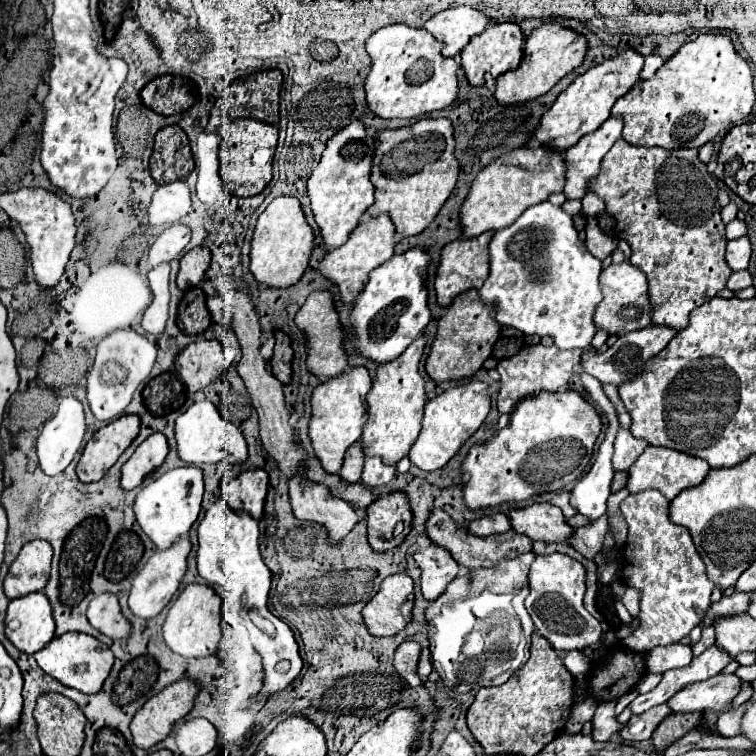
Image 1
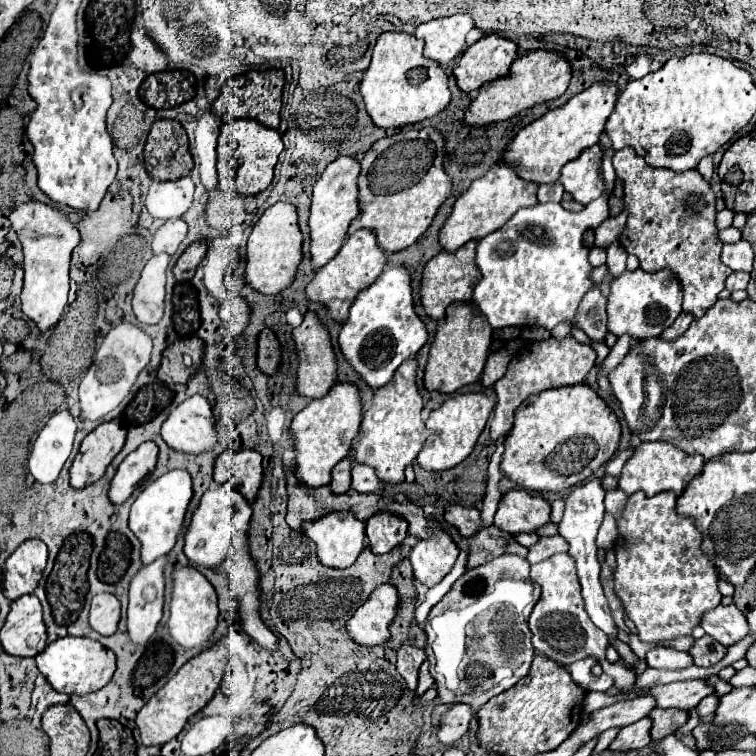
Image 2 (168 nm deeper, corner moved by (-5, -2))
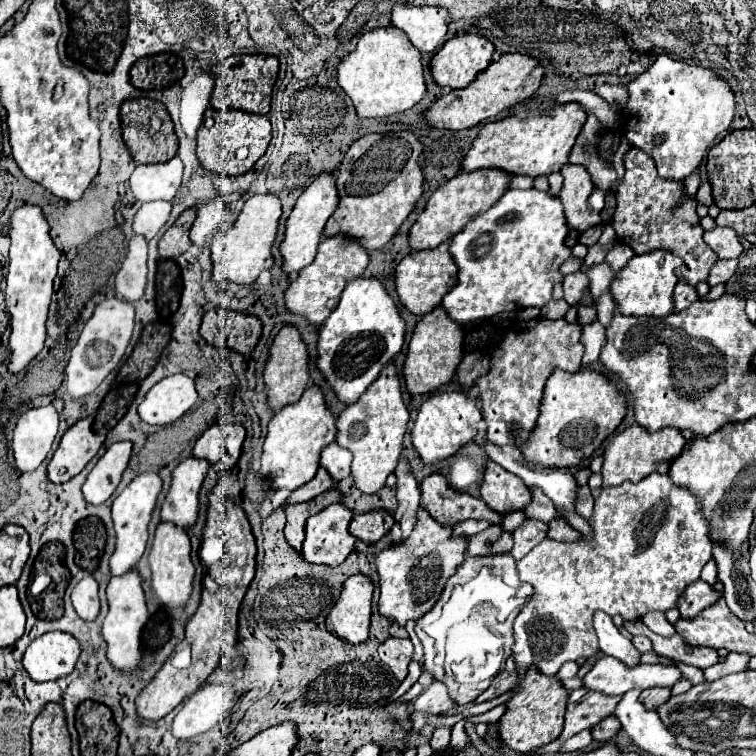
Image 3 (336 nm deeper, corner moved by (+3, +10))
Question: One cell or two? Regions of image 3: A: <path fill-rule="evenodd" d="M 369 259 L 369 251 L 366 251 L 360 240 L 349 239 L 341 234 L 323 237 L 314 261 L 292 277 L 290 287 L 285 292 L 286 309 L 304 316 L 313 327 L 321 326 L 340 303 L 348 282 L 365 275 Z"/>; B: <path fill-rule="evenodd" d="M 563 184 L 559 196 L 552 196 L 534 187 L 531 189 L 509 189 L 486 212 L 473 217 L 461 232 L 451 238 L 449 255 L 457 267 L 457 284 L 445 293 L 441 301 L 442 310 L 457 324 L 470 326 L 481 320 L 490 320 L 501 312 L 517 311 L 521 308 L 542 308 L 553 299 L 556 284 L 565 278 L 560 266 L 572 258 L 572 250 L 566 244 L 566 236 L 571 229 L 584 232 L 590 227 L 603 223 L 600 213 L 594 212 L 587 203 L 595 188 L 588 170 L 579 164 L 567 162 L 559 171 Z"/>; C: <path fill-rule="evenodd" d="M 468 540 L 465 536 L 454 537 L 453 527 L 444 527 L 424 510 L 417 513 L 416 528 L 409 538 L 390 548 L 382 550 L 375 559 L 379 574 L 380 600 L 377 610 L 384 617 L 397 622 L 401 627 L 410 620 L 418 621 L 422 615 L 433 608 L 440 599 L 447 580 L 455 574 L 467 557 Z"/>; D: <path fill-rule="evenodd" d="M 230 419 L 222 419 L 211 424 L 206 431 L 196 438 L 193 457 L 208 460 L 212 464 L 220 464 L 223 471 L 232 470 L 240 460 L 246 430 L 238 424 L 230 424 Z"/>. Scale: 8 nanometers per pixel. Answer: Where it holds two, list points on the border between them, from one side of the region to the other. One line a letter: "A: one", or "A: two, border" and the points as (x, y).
A: one
B: two, border (559, 196), (558, 199), (562, 204), (567, 224), (571, 228)
C: one
D: one

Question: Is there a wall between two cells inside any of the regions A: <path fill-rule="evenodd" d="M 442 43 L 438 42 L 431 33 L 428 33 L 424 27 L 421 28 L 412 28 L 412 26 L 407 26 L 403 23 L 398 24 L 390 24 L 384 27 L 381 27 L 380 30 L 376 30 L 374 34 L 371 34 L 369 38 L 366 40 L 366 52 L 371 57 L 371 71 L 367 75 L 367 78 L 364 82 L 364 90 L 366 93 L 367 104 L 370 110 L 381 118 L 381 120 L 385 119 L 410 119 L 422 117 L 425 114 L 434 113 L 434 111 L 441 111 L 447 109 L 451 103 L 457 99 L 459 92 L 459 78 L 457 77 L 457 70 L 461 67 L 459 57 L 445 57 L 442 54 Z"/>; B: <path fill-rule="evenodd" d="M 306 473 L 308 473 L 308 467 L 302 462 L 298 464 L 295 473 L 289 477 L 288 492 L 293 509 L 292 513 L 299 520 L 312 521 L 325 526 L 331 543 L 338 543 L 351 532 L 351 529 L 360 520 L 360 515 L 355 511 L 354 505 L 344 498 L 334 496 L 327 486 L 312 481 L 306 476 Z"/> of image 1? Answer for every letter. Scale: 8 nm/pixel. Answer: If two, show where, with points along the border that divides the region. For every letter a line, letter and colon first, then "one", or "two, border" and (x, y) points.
A: one
B: one

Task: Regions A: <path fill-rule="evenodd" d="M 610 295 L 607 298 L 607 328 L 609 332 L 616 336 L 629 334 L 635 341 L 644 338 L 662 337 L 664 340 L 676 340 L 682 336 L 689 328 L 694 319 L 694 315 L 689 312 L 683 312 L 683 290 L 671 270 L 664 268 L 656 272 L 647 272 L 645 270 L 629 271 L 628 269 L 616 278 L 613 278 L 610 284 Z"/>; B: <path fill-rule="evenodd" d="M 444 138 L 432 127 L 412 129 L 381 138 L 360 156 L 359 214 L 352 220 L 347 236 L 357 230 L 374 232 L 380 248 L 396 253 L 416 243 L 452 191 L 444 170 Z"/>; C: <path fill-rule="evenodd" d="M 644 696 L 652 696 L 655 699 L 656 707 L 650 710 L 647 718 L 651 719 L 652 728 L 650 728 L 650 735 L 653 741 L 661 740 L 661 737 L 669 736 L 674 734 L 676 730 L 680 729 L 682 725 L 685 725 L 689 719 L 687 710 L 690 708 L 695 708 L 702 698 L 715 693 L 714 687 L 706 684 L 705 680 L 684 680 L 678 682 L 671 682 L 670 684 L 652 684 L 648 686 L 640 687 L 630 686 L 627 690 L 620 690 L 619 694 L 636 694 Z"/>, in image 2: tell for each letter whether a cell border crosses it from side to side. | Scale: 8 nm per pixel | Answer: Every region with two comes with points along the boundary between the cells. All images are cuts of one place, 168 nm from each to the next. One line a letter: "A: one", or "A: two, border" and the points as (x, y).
A: two, border (682, 310), (672, 323), (661, 336)
B: one
C: two, border (656, 707), (678, 707), (686, 710)

